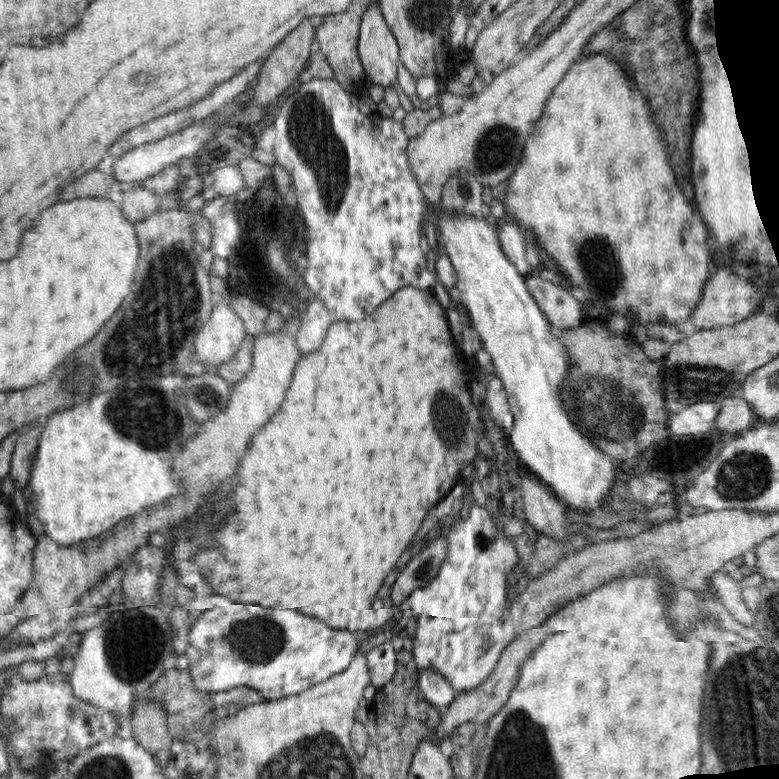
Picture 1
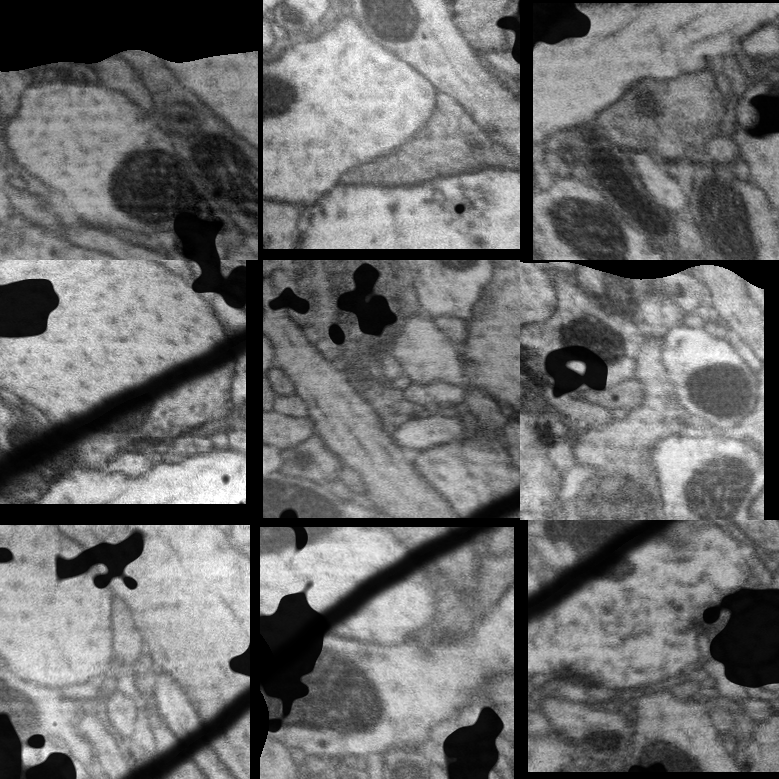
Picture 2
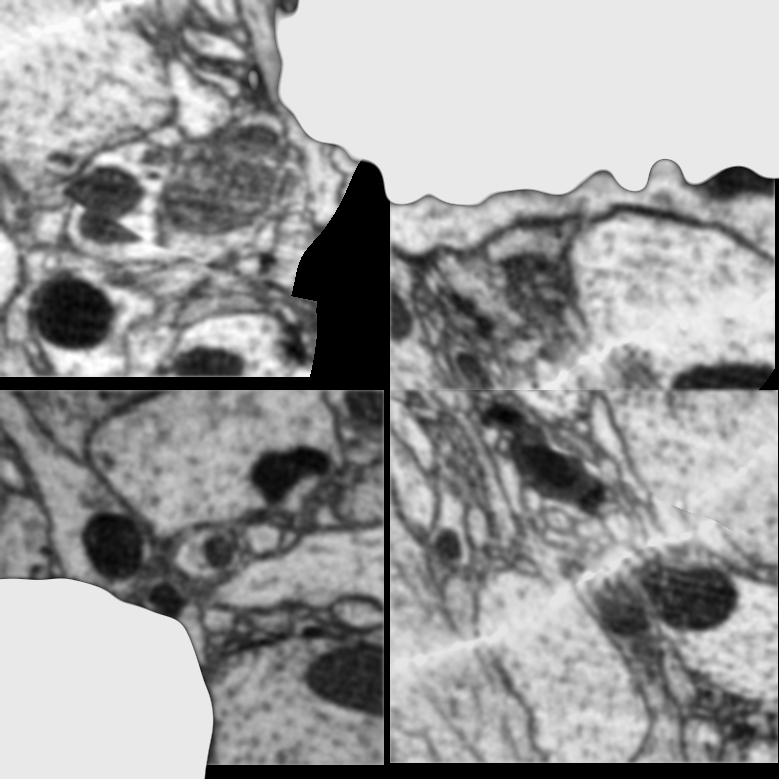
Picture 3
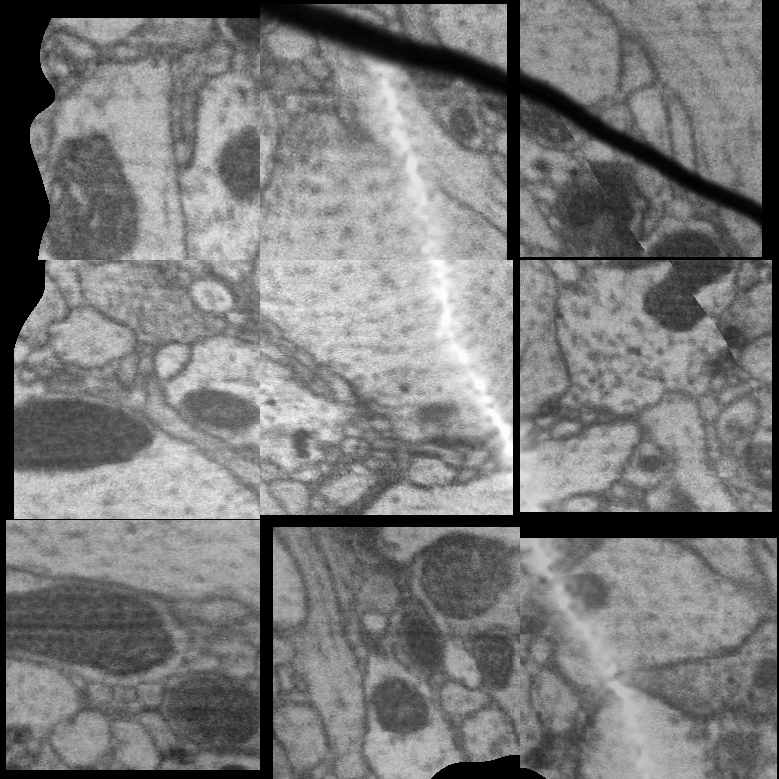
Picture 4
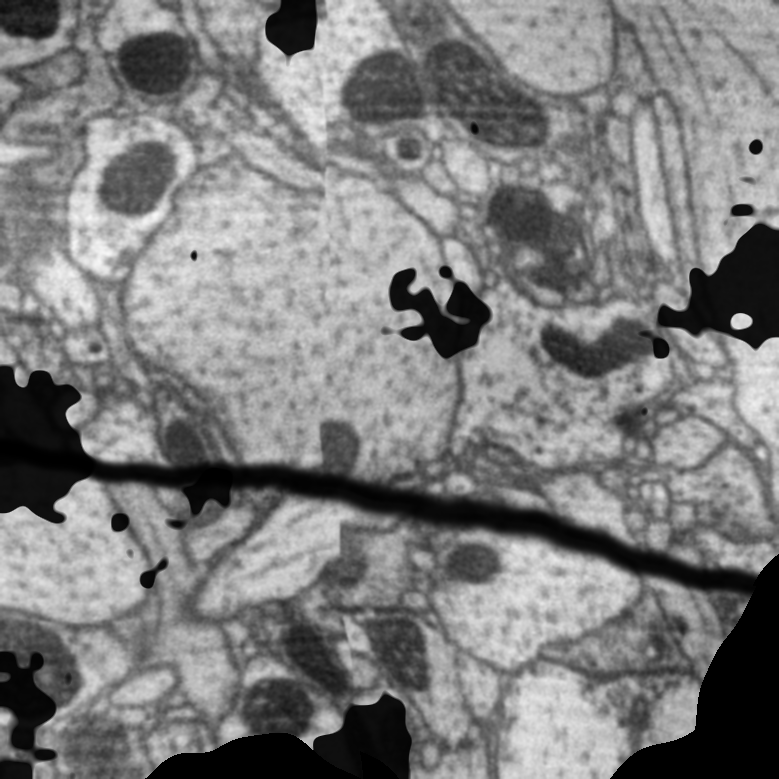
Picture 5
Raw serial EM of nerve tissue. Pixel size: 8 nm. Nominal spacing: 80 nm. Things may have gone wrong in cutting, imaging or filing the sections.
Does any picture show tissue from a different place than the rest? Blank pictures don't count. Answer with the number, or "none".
none

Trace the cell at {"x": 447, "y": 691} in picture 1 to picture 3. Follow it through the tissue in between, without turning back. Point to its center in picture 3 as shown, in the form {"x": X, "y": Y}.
{"x": 203, "y": 43}

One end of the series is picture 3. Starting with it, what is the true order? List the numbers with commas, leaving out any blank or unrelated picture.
3, 2, 5, 1, 4

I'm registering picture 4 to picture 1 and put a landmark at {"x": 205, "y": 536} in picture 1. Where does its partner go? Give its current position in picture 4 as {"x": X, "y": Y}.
{"x": 336, "y": 129}

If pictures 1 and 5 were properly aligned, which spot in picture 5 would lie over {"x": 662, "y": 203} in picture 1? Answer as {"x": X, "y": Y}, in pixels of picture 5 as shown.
{"x": 535, "y": 626}

